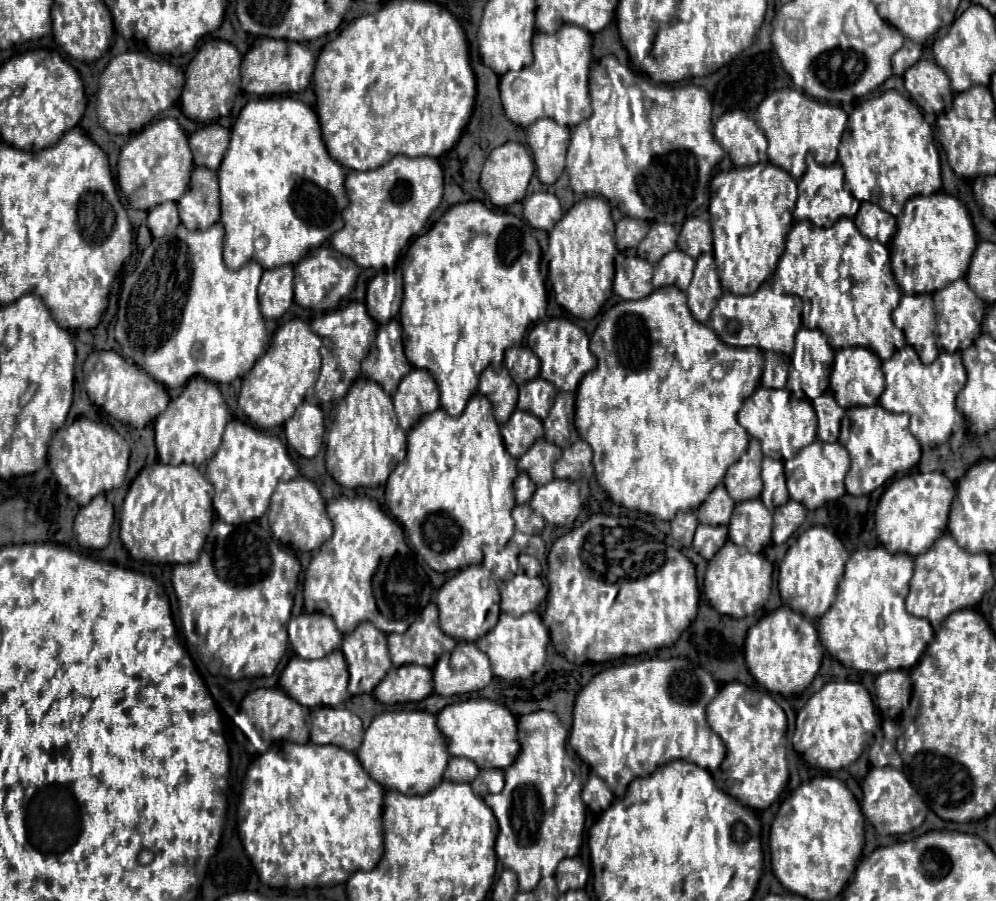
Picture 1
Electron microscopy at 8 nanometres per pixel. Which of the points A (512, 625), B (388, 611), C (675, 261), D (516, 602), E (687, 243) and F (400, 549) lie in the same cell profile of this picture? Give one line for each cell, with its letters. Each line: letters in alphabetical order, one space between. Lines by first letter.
A
B F
C
D
E

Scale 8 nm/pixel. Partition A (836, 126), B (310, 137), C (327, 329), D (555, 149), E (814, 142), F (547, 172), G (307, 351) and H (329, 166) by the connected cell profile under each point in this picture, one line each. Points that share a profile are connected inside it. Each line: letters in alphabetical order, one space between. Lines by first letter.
A E
B H
C
D F
G

